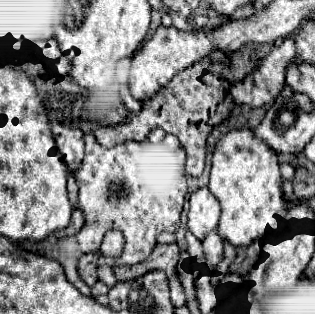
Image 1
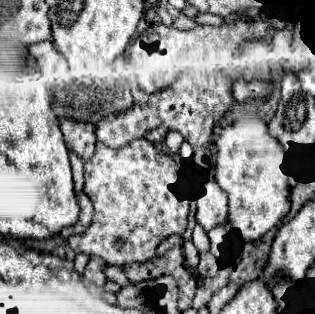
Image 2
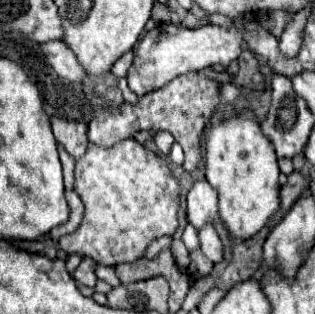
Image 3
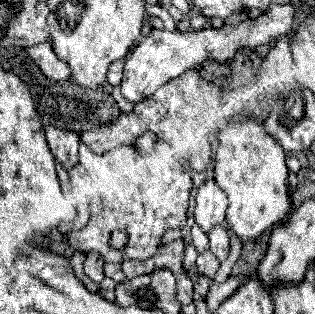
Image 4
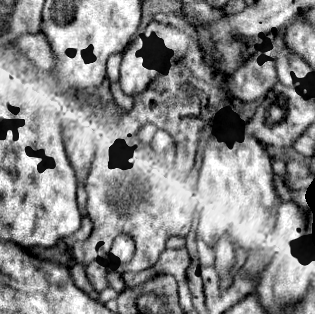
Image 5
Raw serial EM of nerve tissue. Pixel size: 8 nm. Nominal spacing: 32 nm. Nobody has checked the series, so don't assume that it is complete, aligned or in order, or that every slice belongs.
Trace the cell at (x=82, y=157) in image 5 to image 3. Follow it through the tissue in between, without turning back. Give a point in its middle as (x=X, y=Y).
(x=72, y=134)

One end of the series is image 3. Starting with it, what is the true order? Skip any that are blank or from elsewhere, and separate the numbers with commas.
3, 2, 4, 1, 5

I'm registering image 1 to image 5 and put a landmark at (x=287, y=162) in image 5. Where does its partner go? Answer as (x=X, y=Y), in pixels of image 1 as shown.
(x=296, y=168)

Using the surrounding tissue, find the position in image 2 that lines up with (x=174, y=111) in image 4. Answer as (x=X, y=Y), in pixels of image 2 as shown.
(x=190, y=106)

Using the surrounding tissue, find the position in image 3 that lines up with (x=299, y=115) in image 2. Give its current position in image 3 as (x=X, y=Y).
(x=290, y=116)

